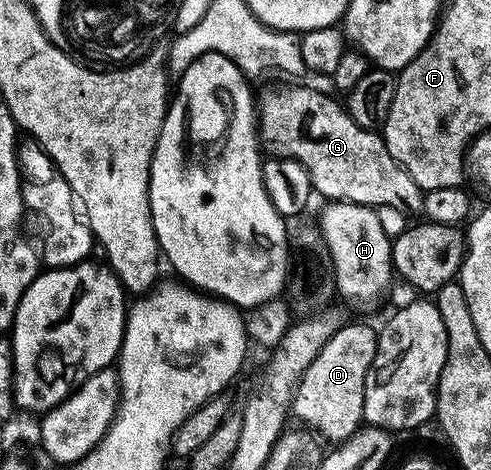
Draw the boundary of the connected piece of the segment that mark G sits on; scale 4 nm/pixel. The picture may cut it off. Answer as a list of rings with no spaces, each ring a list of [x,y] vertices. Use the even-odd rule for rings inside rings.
[[[301,83],[259,93],[259,137],[264,148],[278,157],[296,155],[307,167],[314,190],[329,201],[351,198],[360,205],[399,207],[406,214],[420,214],[425,193],[387,151],[384,136],[359,127],[327,94],[297,84]]]

